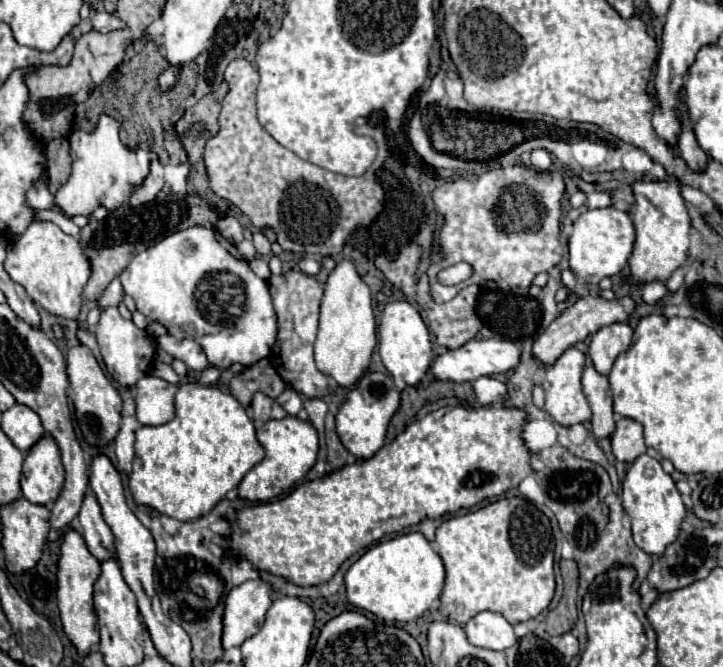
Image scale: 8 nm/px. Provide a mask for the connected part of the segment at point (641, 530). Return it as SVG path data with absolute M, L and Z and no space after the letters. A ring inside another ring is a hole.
M648 454L638 456L624 482L622 482L622 506L624 512L630 516L632 520L632 536L638 548L642 548L646 554L650 556L660 556L664 554L666 546L670 546L680 532L680 524L686 516L686 506L682 502L682 496L672 480L670 474L666 474L660 466L660 462L656 458L650 458ZM646 466L654 468L652 476L646 476Z

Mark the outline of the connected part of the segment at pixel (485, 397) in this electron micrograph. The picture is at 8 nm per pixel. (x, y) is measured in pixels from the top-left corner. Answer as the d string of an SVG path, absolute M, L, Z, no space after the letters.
M484 376L484 378L478 378L476 382L472 382L474 386L474 392L476 392L476 400L482 404L482 406L488 406L488 404L496 404L496 402L502 402L508 398L508 390L506 390L506 384L494 376Z

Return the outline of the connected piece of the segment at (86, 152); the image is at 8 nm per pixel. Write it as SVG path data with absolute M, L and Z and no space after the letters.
M102 114L98 128L92 134L86 134L80 128L72 130L72 136L70 136L70 154L74 160L72 176L54 196L54 202L66 214L90 216L94 208L98 206L114 210L122 206L124 200L130 196L130 192L146 178L148 164L150 164L148 160L150 152L148 150L136 150L136 152L128 150L118 138L118 128L120 124L114 118Z

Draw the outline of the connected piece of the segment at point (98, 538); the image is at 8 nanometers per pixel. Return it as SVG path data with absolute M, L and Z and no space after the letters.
M92 494L84 496L82 508L78 512L78 522L82 526L82 536L86 540L88 550L98 558L116 558L116 548L114 548L114 538L112 530L108 530L108 524L104 522L100 504Z

